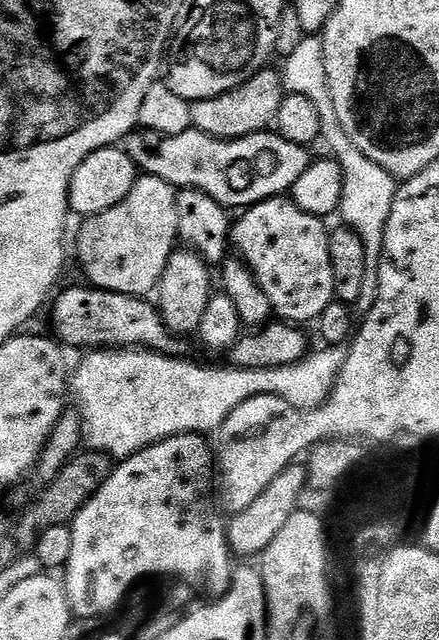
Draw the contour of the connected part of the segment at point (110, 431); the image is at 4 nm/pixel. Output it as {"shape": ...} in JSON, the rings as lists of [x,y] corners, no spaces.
{"shape":[[[327,344],[320,347],[320,350],[311,350],[301,359],[298,364],[280,365],[279,367],[265,367],[264,369],[252,369],[251,367],[236,367],[227,365],[227,367],[201,367],[198,363],[189,363],[186,357],[175,357],[172,355],[159,355],[156,351],[148,351],[145,349],[94,349],[82,359],[82,364],[72,371],[72,399],[78,402],[76,408],[77,414],[82,421],[82,437],[85,446],[92,451],[99,451],[110,456],[111,460],[121,461],[132,457],[136,453],[140,453],[144,449],[151,447],[153,443],[159,443],[165,439],[171,439],[177,435],[202,435],[210,431],[217,432],[222,422],[226,420],[232,413],[232,409],[236,409],[240,405],[244,405],[244,401],[248,401],[257,395],[279,395],[284,401],[288,401],[288,405],[292,405],[296,409],[304,409],[305,411],[314,411],[318,407],[322,407],[326,403],[326,399],[331,395],[335,382],[339,377],[340,369],[343,368],[344,361],[347,360],[348,349],[345,344],[340,346],[332,346]]]}

